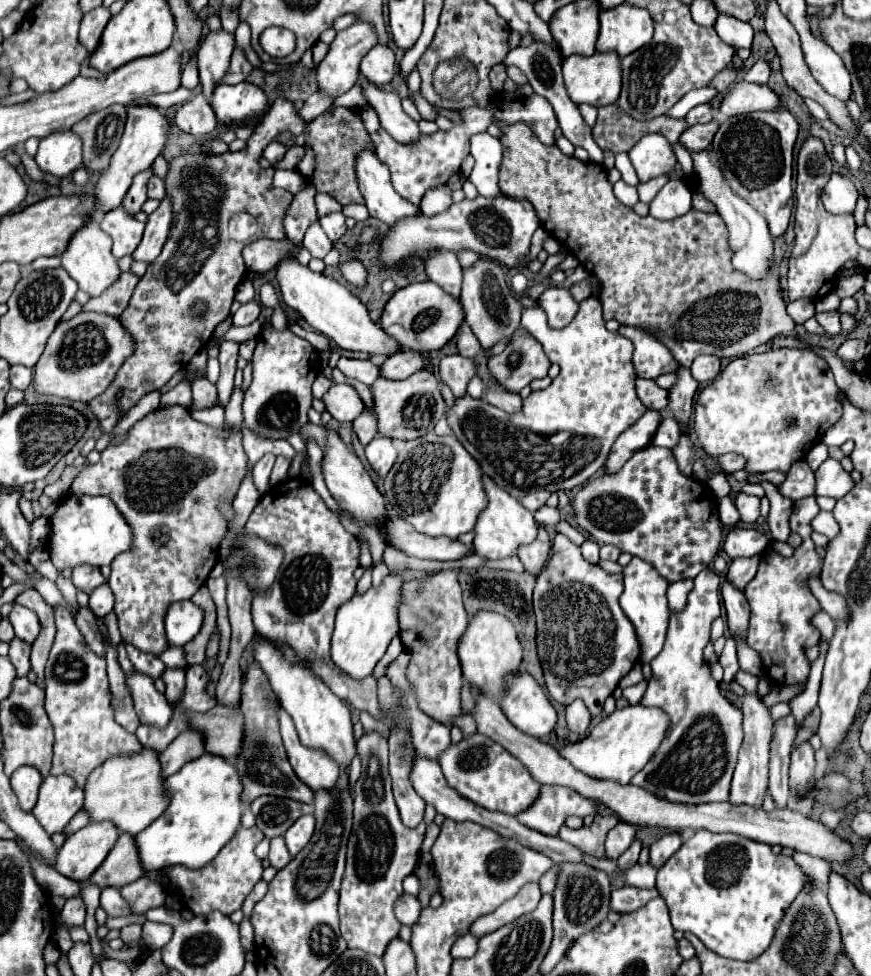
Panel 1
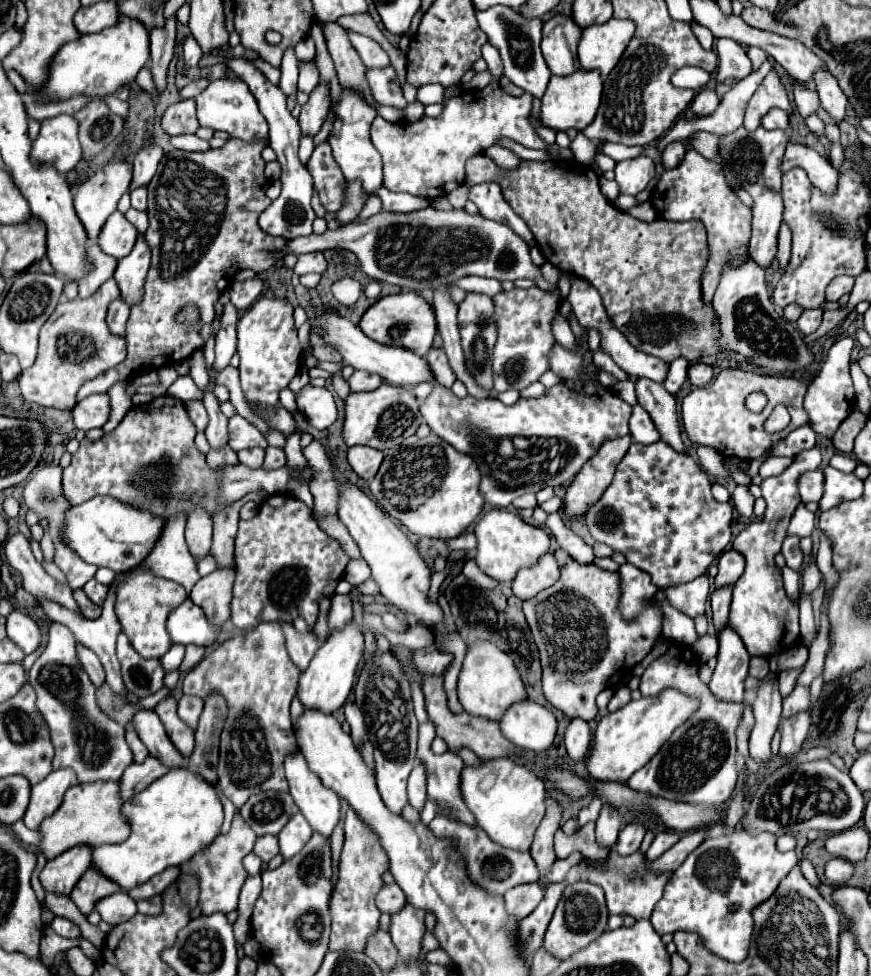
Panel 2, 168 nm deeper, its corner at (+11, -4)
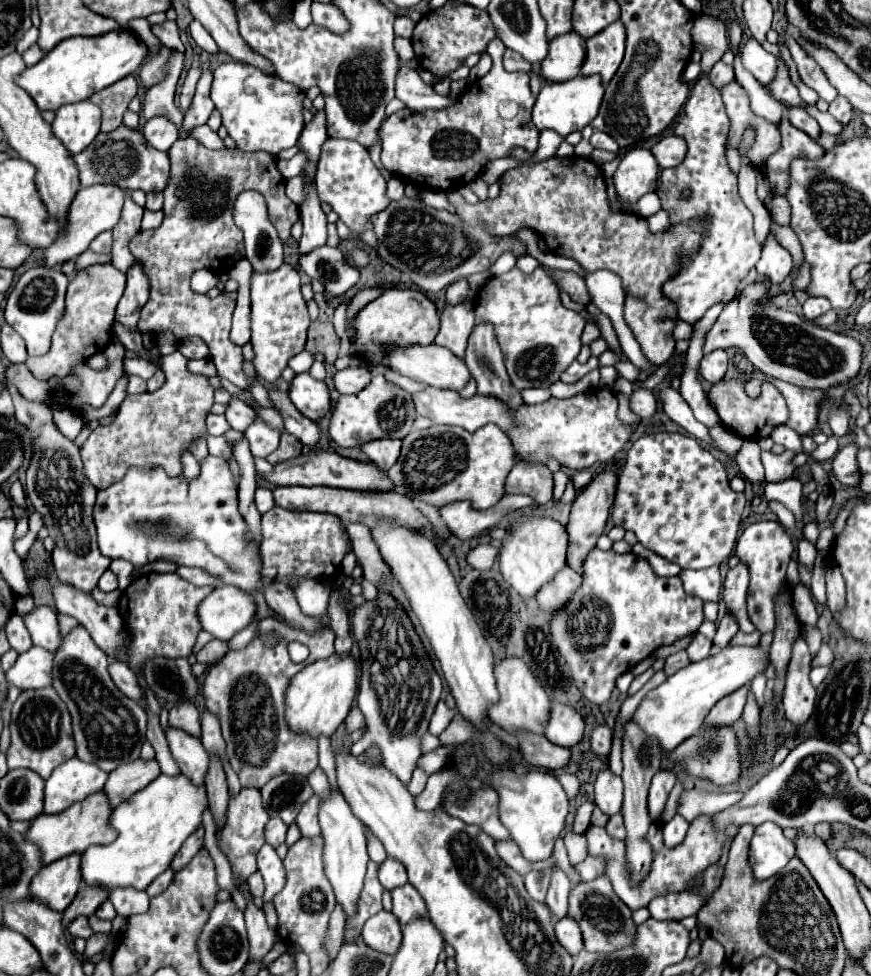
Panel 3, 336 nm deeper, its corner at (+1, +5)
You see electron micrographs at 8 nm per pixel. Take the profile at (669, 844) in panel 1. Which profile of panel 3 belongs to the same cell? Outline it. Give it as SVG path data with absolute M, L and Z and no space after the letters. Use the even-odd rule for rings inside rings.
M676 815L672 821L664 823L662 831L664 831L664 845L666 845L666 847L676 847L676 845L680 845L680 843L684 841L684 837L686 837L688 821L686 821L684 817Z

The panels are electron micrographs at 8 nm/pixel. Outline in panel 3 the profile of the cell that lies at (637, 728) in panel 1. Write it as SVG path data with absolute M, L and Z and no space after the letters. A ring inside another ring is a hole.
M728 647L716 657L690 663L688 667L670 675L660 687L652 689L642 699L632 719L648 737L654 737L660 743L662 751L672 751L702 727L708 711L720 697L748 685L758 671L764 671L766 663L768 655L758 647Z

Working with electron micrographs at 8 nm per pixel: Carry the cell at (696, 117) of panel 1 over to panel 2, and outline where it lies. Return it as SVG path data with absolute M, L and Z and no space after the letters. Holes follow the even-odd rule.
M702 88L702 90L694 96L690 108L694 108L694 112L696 112L698 116L706 116L706 114L714 112L718 104L720 104L720 98L718 98L716 90L714 90L714 88Z

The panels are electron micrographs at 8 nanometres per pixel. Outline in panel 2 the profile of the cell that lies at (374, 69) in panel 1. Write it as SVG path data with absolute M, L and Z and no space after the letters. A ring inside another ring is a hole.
M392 66L386 68L370 68L366 70L366 80L370 84L372 96L378 104L382 106L394 106L404 110L406 108L406 98L402 96L402 88L400 88L400 80L394 72Z

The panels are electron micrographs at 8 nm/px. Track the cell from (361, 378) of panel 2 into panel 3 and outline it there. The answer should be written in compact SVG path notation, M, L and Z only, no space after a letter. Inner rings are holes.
M348 367L344 371L338 371L334 375L334 387L342 393L342 395L348 395L348 393L358 393L362 391L368 383L372 381L372 369L368 367Z

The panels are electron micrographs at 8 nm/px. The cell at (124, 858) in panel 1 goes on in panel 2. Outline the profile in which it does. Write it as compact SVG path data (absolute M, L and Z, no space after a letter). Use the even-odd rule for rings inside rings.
M88 870L74 886L70 898L80 908L80 912L88 916L94 910L96 902L102 900L102 896L110 896L114 892L118 892L116 884L110 884L110 880L102 880L102 876Z

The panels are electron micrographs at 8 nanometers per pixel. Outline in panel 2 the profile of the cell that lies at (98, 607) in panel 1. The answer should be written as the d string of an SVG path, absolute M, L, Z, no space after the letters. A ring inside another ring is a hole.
M90 580L90 582L84 586L84 592L86 592L86 596L88 596L92 602L102 604L102 602L104 602L104 598L106 598L108 586L104 586L104 584L96 582L96 580Z

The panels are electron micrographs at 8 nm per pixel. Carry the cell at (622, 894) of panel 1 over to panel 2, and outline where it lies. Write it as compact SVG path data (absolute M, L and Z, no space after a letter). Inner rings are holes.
M612 850L610 856L606 858L606 868L588 868L588 880L602 886L610 914L626 914L634 916L636 920L650 918L654 904L662 898L664 886L672 878L672 874L674 872L664 874L650 872L650 868L646 868L646 856L640 850L630 856L620 856L616 850Z

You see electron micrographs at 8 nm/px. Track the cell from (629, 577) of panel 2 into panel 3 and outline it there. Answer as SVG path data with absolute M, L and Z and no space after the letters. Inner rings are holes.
M636 543L636 545L632 547L632 553L636 553L636 555L640 555L640 557L644 557L644 559L650 563L650 567L654 569L654 573L656 573L658 577L674 577L674 575L678 575L678 573L682 571L678 565L674 565L674 563L670 563L670 561L662 559L660 555L652 553L650 549L642 547L640 543Z

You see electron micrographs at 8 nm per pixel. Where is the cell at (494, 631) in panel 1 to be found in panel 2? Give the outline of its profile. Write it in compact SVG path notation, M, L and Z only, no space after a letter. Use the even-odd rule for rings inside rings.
M474 644L474 648L470 648L464 658L458 680L458 698L470 716L500 720L512 704L524 702L528 694L518 670L514 668L514 662L510 660L510 656L506 656L506 652L494 648L494 644Z

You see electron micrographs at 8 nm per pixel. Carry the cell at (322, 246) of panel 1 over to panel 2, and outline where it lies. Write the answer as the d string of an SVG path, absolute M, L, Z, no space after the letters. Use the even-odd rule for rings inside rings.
M308 252L308 254L298 256L298 262L294 266L294 274L304 276L304 274L314 272L314 274L322 276L326 272L326 268L328 268L328 262L322 252Z

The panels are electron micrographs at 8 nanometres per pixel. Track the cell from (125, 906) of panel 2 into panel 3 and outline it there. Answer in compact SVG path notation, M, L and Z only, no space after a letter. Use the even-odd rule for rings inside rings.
M122 887L116 891L110 891L108 897L120 917L130 917L134 913L148 911L150 897L146 891L132 891L132 887Z

